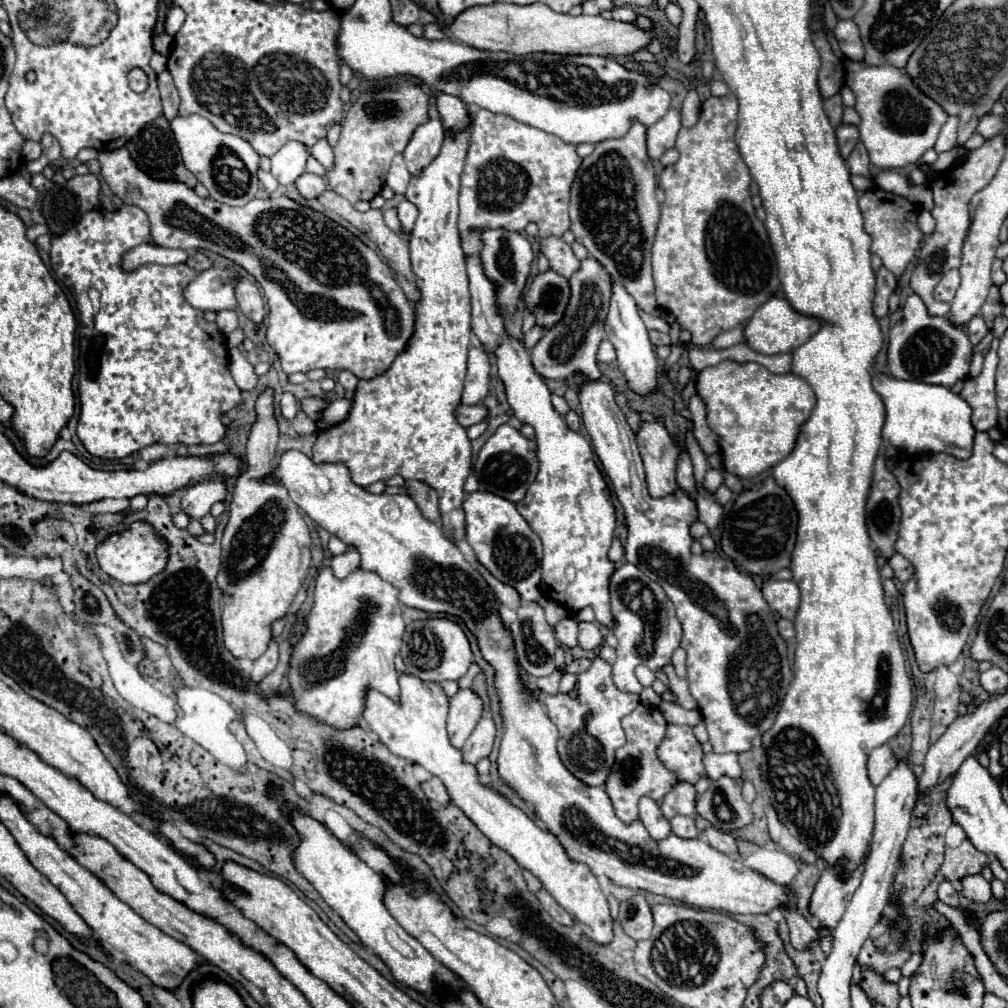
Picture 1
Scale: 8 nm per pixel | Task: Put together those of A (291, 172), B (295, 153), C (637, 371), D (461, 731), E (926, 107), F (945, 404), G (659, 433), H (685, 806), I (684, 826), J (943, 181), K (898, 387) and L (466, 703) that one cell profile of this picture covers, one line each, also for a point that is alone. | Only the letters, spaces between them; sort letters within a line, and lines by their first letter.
A B
C
D L
E
F K
G
H
I
J

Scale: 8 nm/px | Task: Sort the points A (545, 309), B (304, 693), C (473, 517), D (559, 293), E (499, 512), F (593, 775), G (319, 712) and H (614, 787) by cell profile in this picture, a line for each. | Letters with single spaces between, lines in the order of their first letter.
A D
B G
C E
F
H

